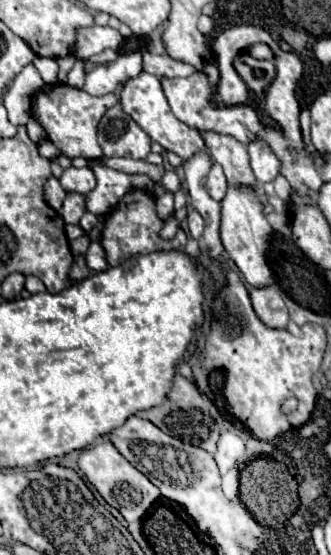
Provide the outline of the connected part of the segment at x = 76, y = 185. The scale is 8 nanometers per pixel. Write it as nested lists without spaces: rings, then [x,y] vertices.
[[[68,167],[60,177],[60,185],[64,187],[64,191],[76,191],[86,195],[96,187],[96,177],[88,167],[82,167],[82,169]]]

